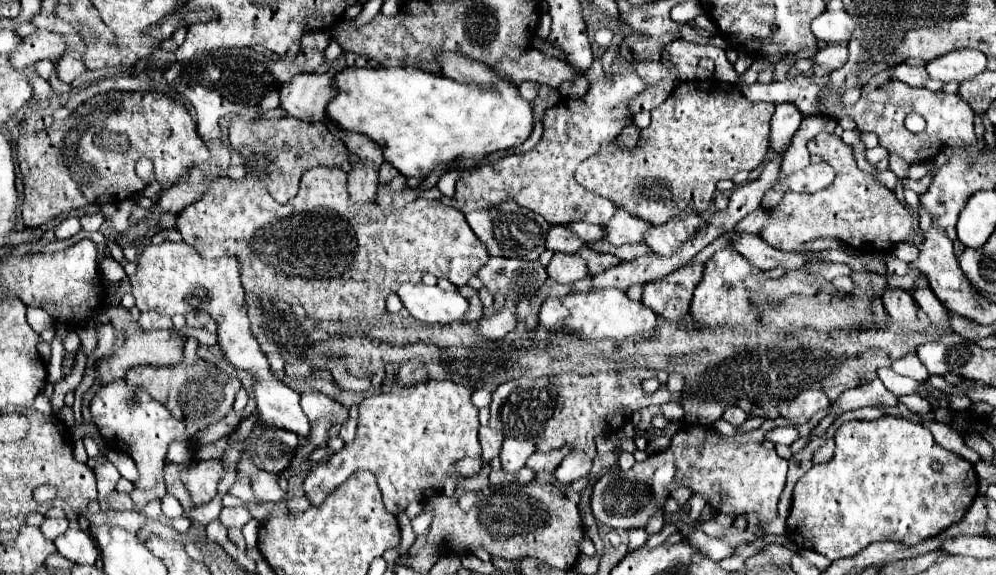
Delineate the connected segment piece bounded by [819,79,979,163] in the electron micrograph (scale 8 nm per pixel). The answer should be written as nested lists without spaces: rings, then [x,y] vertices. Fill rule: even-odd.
[[[895,79],[887,81],[879,89],[871,91],[867,97],[859,99],[851,107],[843,107],[843,103],[835,95],[831,95],[829,99],[823,99],[819,103],[819,113],[829,115],[829,117],[837,117],[839,109],[841,109],[841,115],[851,117],[857,123],[859,131],[877,133],[879,145],[885,147],[889,153],[903,157],[907,163],[921,163],[921,161],[933,159],[953,139],[965,141],[967,145],[979,143],[975,137],[975,131],[973,131],[975,113],[959,95],[947,95],[943,91],[929,91],[923,87],[911,87],[911,85],[905,85]],[[909,113],[919,113],[925,117],[927,129],[923,133],[909,133],[905,129],[903,121]]]

